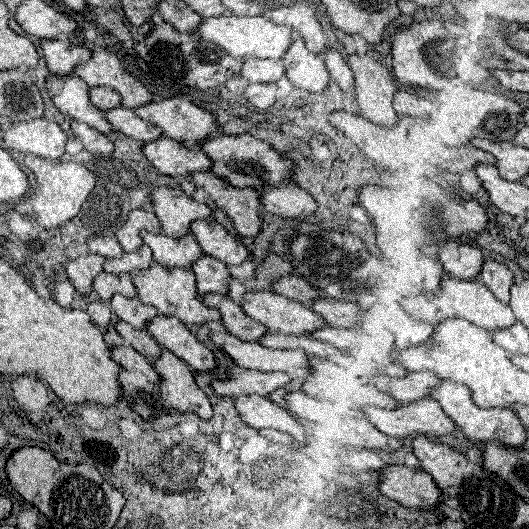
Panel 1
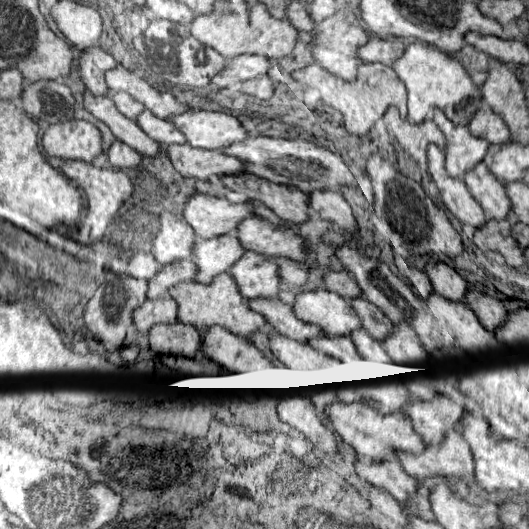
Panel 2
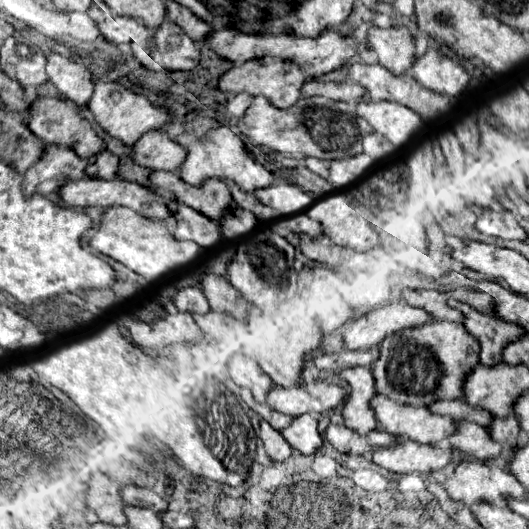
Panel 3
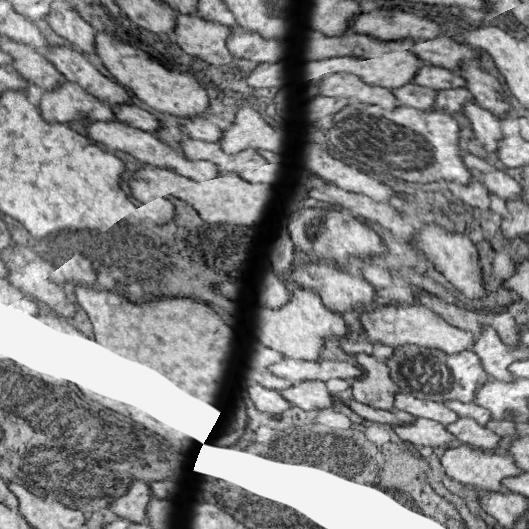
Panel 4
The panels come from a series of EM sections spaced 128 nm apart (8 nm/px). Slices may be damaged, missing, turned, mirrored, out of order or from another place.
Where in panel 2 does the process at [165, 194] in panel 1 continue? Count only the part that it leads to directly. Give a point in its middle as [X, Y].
[212, 217]

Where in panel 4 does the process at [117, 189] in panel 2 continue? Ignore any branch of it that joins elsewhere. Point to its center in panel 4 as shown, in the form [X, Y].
[226, 200]

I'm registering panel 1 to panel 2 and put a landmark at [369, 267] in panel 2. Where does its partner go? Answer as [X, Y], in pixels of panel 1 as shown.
[352, 275]

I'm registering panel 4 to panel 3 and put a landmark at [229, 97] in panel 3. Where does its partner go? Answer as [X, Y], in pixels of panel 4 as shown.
[273, 89]

